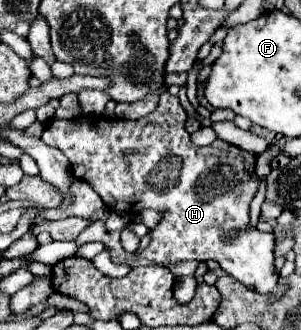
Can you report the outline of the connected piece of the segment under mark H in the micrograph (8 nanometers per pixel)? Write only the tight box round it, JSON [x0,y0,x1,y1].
[41,93,285,297]

